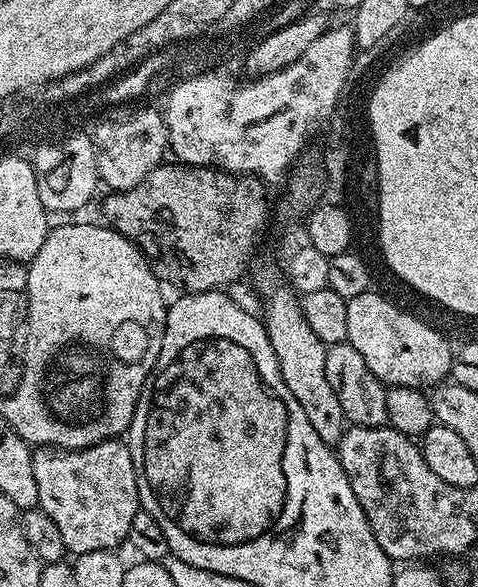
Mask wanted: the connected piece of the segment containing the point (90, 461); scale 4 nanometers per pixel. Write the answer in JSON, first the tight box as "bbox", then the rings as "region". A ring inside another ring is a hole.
{"bbox":[33,438,141,557],"region":[[[120,438],[108,439],[90,447],[84,447],[78,451],[62,450],[60,453],[56,447],[37,445],[33,447],[33,464],[35,465],[35,482],[39,484],[39,501],[37,502],[37,507],[43,513],[47,513],[47,517],[51,517],[51,521],[55,521],[55,526],[59,528],[59,534],[63,536],[63,545],[70,556],[76,557],[83,553],[95,553],[96,551],[111,551],[120,548],[120,543],[124,544],[128,540],[131,520],[135,518],[135,513],[139,509],[141,501],[139,489],[137,488],[137,478],[135,477],[135,465],[129,452],[128,442],[122,441]]]}

